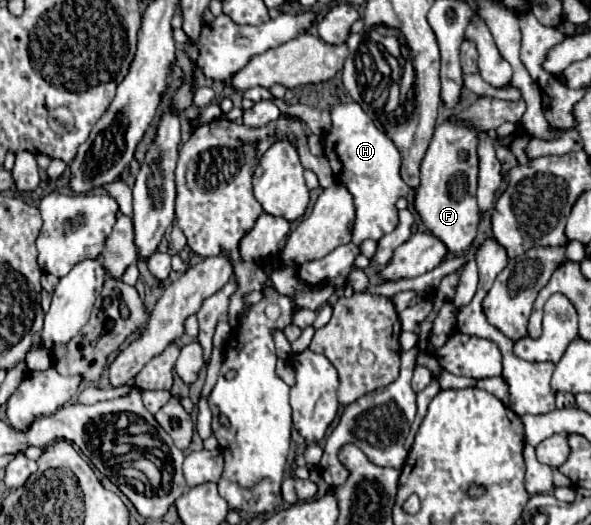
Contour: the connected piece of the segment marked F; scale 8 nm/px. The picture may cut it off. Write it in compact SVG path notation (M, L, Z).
M443 120L433 134L429 150L421 162L421 186L415 190L415 210L421 214L425 226L443 240L449 252L463 252L471 246L477 226L479 208L475 200L477 172L479 172L479 140L475 128L463 122Z

